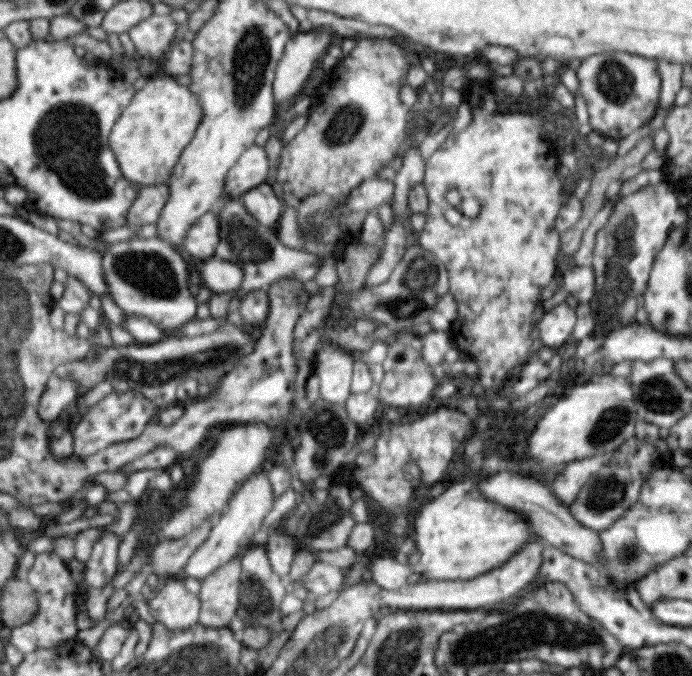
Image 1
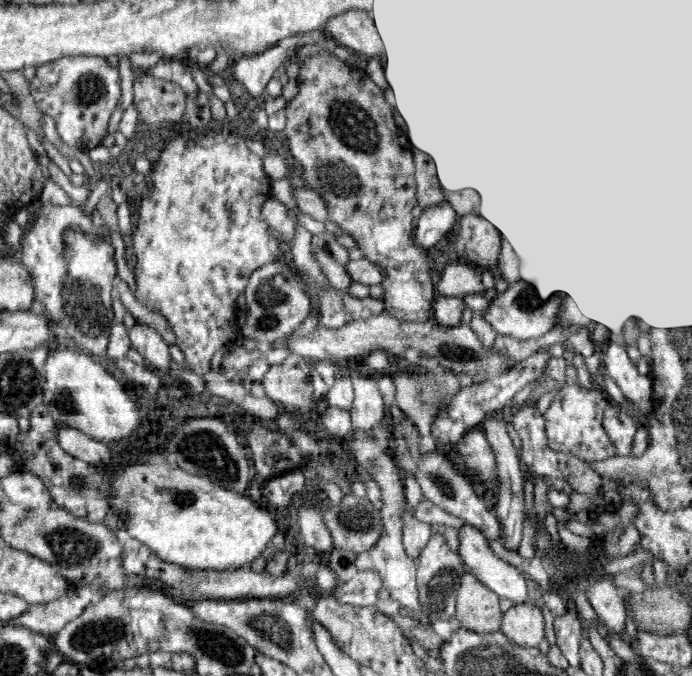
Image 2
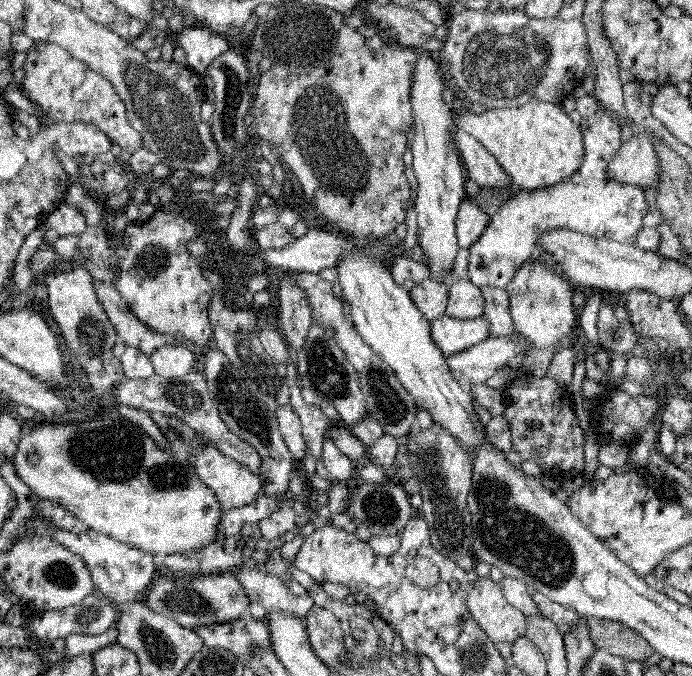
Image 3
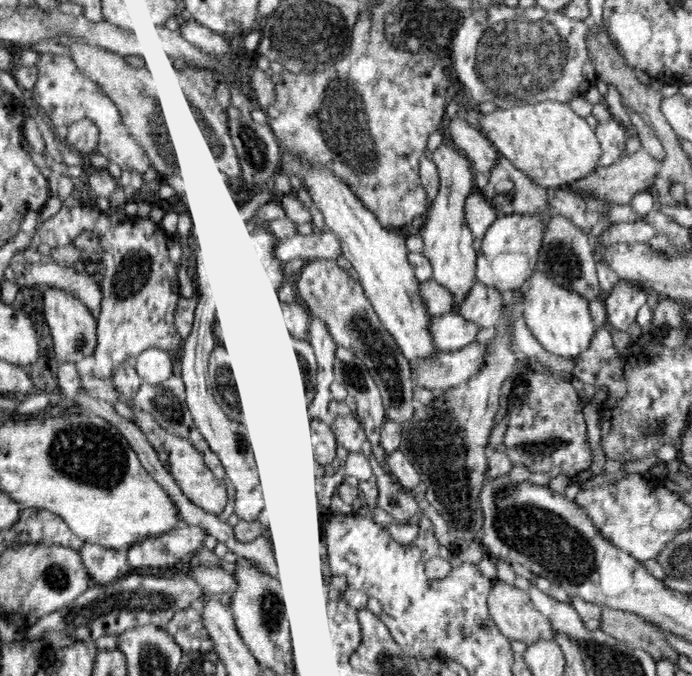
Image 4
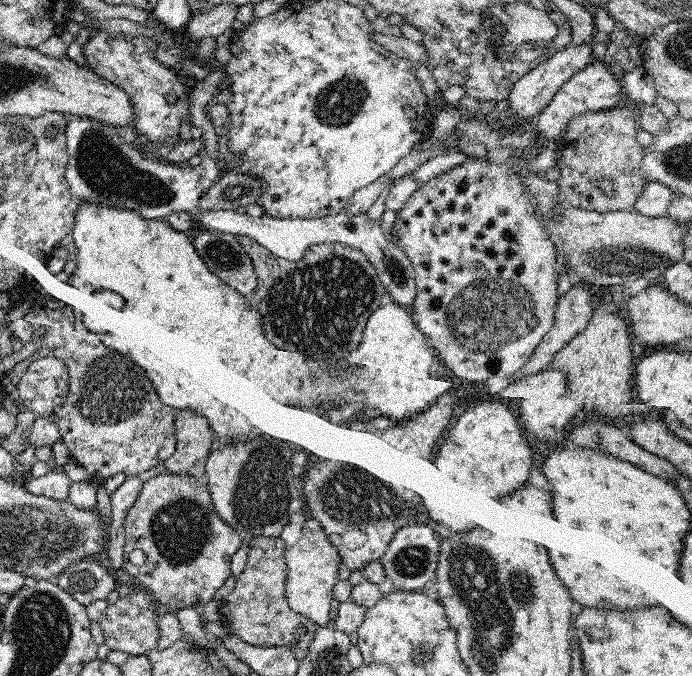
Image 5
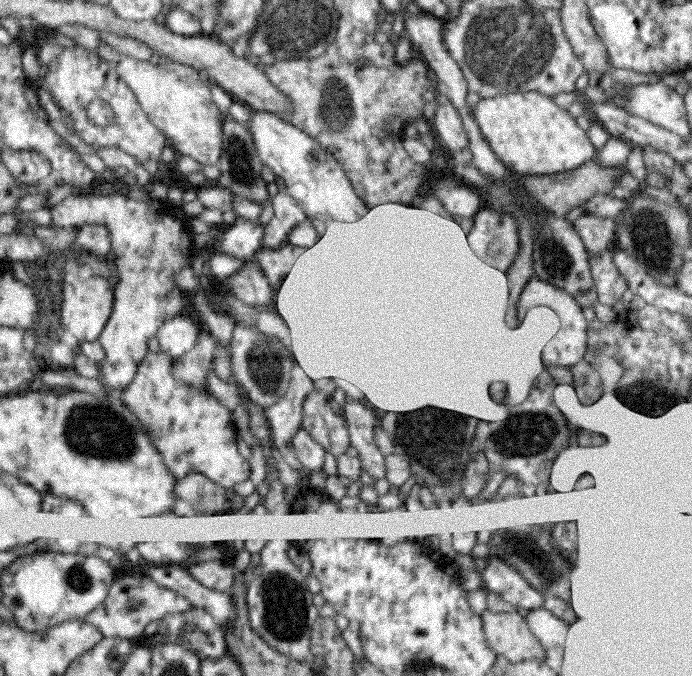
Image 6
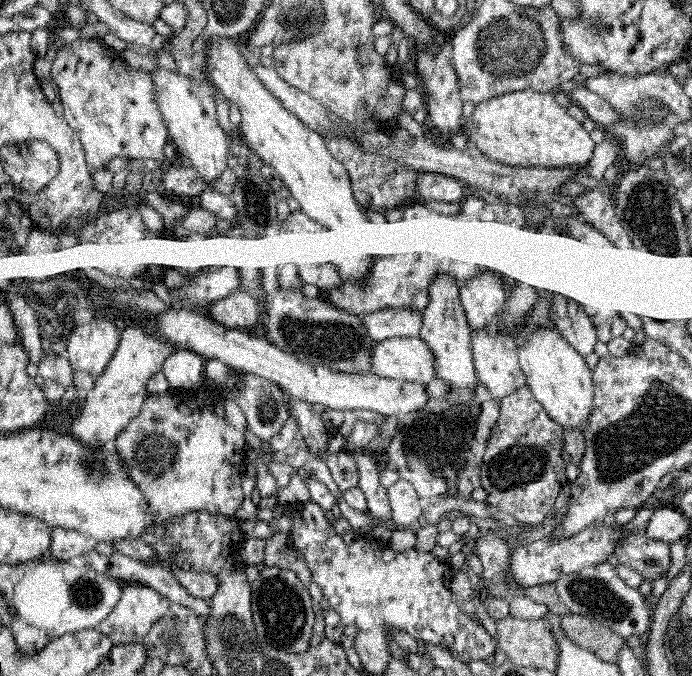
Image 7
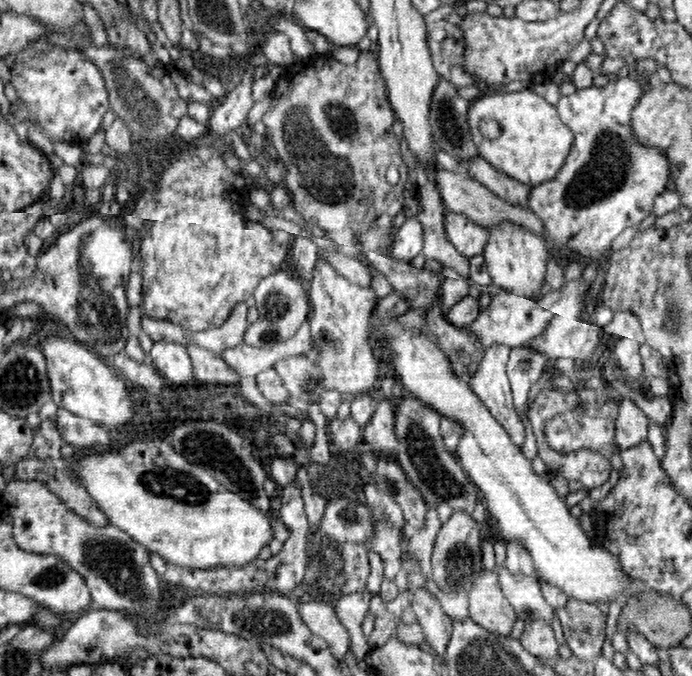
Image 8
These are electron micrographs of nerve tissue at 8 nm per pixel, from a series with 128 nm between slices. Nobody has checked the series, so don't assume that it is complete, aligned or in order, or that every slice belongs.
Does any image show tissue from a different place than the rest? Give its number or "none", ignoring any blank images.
5

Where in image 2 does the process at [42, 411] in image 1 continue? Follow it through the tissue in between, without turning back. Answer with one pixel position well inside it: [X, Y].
[638, 389]

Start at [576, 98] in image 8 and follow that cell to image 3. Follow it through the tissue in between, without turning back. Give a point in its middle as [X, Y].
[591, 203]

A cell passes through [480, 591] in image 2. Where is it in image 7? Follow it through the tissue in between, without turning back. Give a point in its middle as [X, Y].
[530, 643]

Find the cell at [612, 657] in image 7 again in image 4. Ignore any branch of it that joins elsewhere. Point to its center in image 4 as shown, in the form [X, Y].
[631, 628]

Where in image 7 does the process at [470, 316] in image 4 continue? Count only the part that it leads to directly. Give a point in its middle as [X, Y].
[498, 365]

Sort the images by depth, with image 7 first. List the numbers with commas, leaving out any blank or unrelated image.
7, 6, 4, 3, 8, 2, 1

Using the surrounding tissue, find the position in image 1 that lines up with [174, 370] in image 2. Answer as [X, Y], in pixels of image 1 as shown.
[523, 363]

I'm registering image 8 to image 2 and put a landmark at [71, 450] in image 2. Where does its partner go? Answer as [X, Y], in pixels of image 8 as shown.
[83, 452]

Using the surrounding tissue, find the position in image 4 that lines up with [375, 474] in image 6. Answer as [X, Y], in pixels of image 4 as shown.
[387, 481]

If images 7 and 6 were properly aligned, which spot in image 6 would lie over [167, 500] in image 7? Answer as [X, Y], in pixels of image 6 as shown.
[168, 471]

